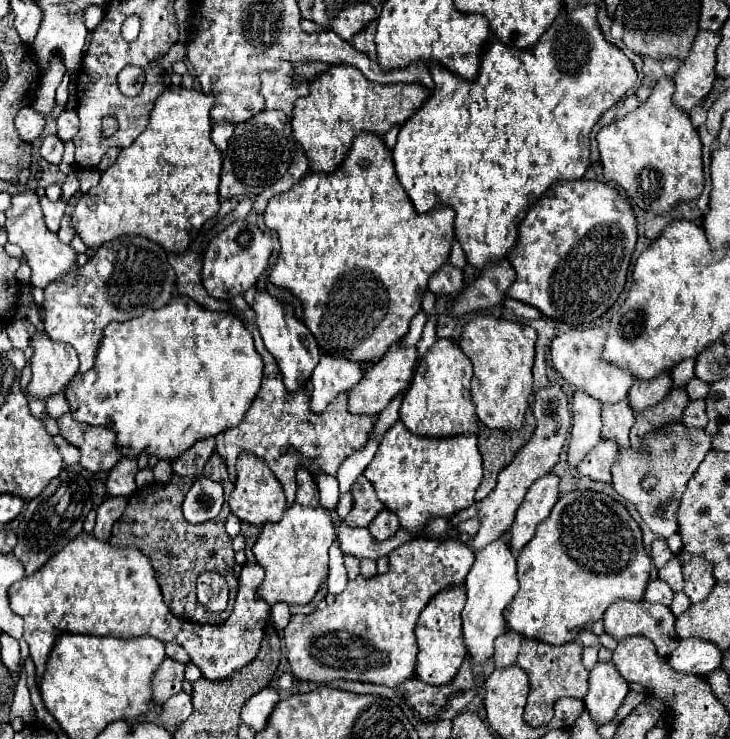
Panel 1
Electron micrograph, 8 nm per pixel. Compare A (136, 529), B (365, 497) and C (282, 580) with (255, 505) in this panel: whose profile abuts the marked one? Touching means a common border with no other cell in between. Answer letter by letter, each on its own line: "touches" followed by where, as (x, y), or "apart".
A: touches (229, 496)
B: apart
C: touches (275, 522)

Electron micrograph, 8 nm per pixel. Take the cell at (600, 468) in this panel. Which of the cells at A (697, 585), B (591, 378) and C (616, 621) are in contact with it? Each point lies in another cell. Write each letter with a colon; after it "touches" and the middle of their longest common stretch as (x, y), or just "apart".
A: apart
B: apart
C: apart

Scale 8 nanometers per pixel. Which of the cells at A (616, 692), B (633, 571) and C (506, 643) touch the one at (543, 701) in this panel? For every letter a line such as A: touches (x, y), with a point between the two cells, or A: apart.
A: touches (588, 685)
B: touches (548, 643)
C: touches (518, 650)

